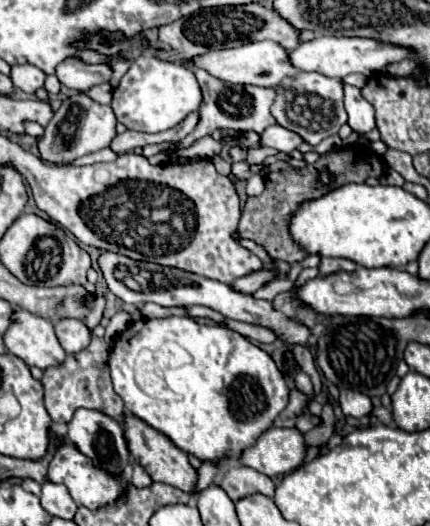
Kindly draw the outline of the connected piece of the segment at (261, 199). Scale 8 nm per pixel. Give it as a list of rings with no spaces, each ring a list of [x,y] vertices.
[[[356,144],[356,146],[330,150],[330,152],[322,154],[314,164],[298,168],[294,172],[282,172],[282,170],[270,172],[264,178],[264,182],[266,182],[264,192],[260,196],[248,196],[248,202],[242,210],[238,234],[240,234],[240,238],[254,240],[258,246],[262,246],[272,260],[284,260],[288,264],[302,262],[308,254],[304,254],[304,250],[300,250],[300,246],[296,246],[296,242],[292,242],[292,234],[288,234],[288,218],[292,218],[292,214],[296,214],[298,206],[312,198],[320,198],[344,184],[364,182],[368,176],[380,178],[384,174],[384,170],[386,170],[386,164],[384,164],[382,156],[374,154],[366,146]]]

